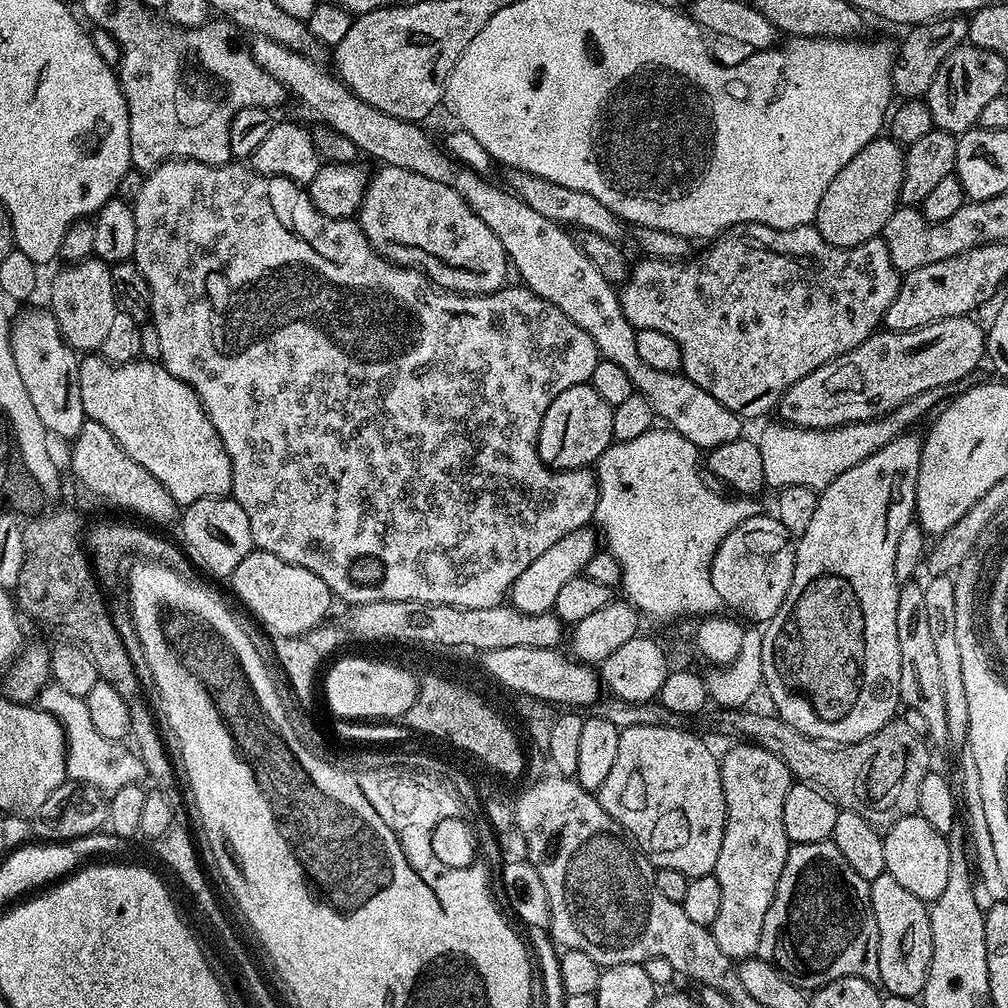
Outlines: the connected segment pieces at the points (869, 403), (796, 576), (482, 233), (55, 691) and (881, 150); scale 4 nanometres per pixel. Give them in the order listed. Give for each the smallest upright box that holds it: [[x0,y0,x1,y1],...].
[[778,315,986,428],[760,434,922,744],[358,166,510,296],[38,682,142,794],[814,138,905,248]]

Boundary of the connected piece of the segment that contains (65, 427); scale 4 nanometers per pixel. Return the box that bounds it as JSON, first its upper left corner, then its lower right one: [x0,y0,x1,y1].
[10,307,86,437]

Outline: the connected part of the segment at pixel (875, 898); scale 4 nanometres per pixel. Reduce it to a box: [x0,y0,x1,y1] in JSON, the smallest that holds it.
[868,871,932,997]

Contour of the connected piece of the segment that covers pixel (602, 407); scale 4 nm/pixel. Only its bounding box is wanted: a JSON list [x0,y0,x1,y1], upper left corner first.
[538,383,614,472]

